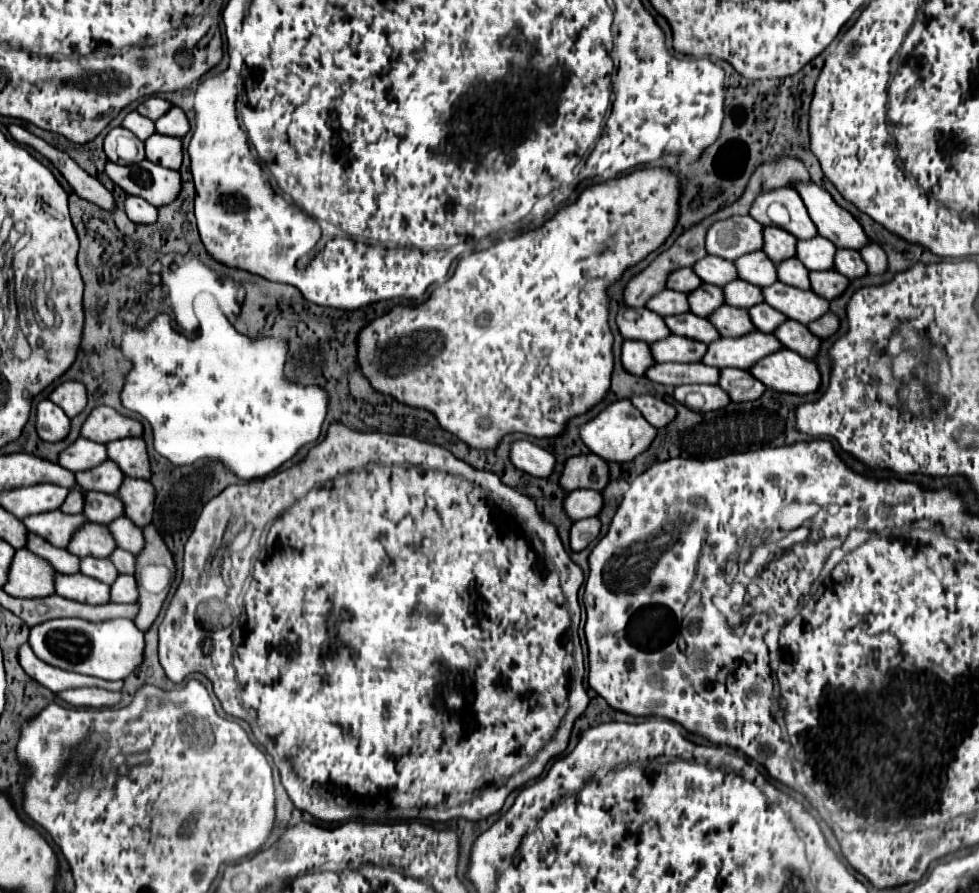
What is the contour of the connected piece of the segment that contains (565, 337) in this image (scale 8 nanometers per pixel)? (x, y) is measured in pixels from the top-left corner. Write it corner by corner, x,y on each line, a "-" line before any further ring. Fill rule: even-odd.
641,169
625,177
611,179
607,183
587,187
573,205
563,207
557,215
547,221
543,227
523,233
521,237
499,241
485,251
475,251
469,257
463,257
453,273
453,277
437,287
433,295
419,307
393,307
387,315
369,323
359,335
359,365
369,383
383,393
391,393
397,401
403,401
413,407
423,407
435,413
439,425
463,439
469,447
491,449
505,433
525,433
531,437
553,437
565,429
565,423
573,415
581,415
599,403
609,391
611,369
613,369
613,335
607,325
607,307
609,299
605,295
607,287
621,277
621,273
645,259
655,251
673,231
677,221
677,199
679,199
679,179
667,169

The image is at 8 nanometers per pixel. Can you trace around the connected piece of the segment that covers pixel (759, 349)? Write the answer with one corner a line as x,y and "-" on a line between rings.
749,331
741,337
719,337
713,343
707,345
705,363
713,367
739,367
749,369
755,365
761,357
781,349
783,345
771,335
763,331

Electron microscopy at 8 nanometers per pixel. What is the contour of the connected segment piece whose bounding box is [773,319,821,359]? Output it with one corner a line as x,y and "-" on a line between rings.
787,319
779,327
775,327
773,335
787,347
799,353
805,359
813,359
819,351
821,339
815,337
803,323
793,323
793,319

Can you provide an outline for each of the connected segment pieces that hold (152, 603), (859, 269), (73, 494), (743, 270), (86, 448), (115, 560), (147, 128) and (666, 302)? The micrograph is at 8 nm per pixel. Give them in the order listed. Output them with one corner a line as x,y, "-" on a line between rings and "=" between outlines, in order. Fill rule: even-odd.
139,589
139,601
137,601
139,613
135,615
133,621
135,621
135,625
137,625
141,631
147,631
149,625
155,621
157,613
159,613
163,601
165,601
165,597
167,597
167,593
153,595
153,593
147,593
147,591
=
837,249
835,253
835,269
841,271
841,275
853,279
867,273
867,265
863,263
859,251
855,249
=
71,489
69,495
67,495
67,499
63,501
61,511
67,513
67,515
77,515
77,513
81,513
81,511
83,511
83,495
81,495
81,491
=
753,251
749,255
743,255
741,259
735,261
735,267
739,279
749,281
757,287
765,287
777,281
775,263
763,251
=
79,437
65,451
61,451
61,455
57,457
57,463
75,473
75,471
85,471
89,467
95,467
105,459
107,459
105,445
=
115,549
113,555
109,555
109,559
117,567
119,573
133,575
133,571
135,571
135,557
133,557
133,553
123,551
123,549
=
131,111
125,115
123,123
121,123
125,129
129,129
133,135
137,135
141,141
145,141
149,135
155,133
155,123
143,115
139,115
137,111
=
663,289
657,295
653,295
653,299
649,299
649,303
645,305
649,311
655,311
659,315
679,315
689,311
687,305
687,295
685,293
677,293
673,289

